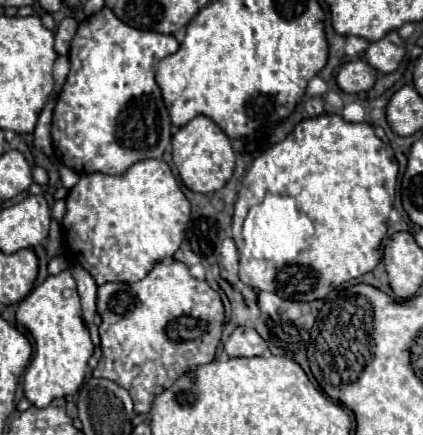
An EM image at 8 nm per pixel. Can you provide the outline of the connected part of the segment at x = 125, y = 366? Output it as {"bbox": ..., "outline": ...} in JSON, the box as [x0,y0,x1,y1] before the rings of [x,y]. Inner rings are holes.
{"bbox":[93,260,225,414],"outline":[[[177,260],[155,264],[155,268],[139,282],[115,282],[99,286],[97,312],[103,320],[99,326],[103,356],[93,370],[93,376],[107,378],[123,386],[131,394],[137,414],[147,414],[155,396],[173,386],[173,382],[181,374],[187,374],[215,358],[217,346],[221,342],[221,328],[225,322],[223,302],[219,294],[209,288],[207,282],[193,278],[189,274],[189,268]]]}

